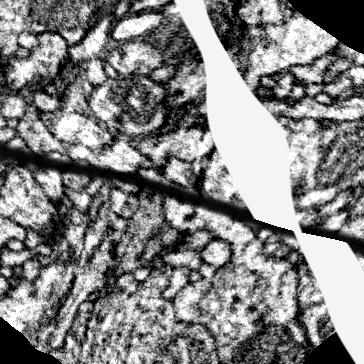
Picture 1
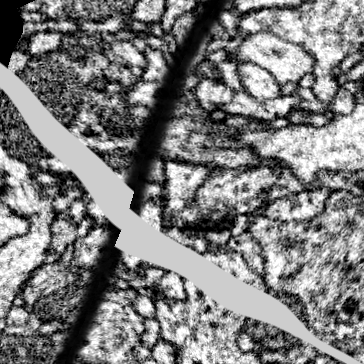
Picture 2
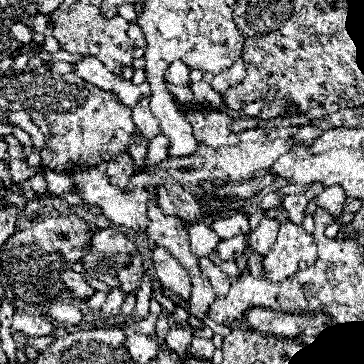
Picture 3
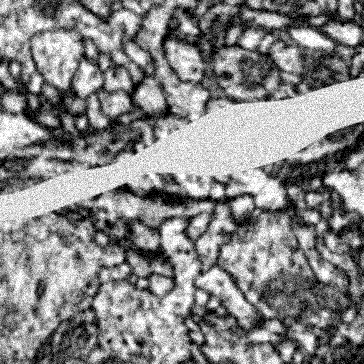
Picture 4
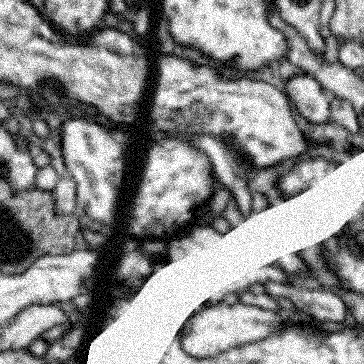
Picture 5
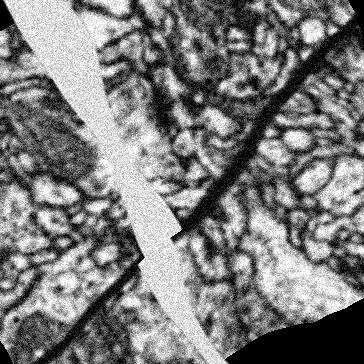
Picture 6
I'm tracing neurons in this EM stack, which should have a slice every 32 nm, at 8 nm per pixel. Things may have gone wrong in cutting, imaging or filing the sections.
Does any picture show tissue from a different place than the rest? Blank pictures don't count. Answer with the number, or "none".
5

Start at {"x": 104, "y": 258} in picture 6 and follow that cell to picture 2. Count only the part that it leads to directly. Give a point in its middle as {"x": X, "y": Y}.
{"x": 172, "y": 287}

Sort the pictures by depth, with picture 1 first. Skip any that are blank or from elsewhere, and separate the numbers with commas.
1, 4, 3, 6, 2

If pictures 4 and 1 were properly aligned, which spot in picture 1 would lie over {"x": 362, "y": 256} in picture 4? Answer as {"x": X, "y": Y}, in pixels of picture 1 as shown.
{"x": 353, "y": 75}

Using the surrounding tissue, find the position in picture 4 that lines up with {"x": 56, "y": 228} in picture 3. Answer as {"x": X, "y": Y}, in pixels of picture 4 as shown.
{"x": 305, "y": 155}

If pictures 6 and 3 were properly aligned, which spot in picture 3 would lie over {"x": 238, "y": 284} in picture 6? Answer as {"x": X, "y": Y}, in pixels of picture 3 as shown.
{"x": 318, "y": 118}

